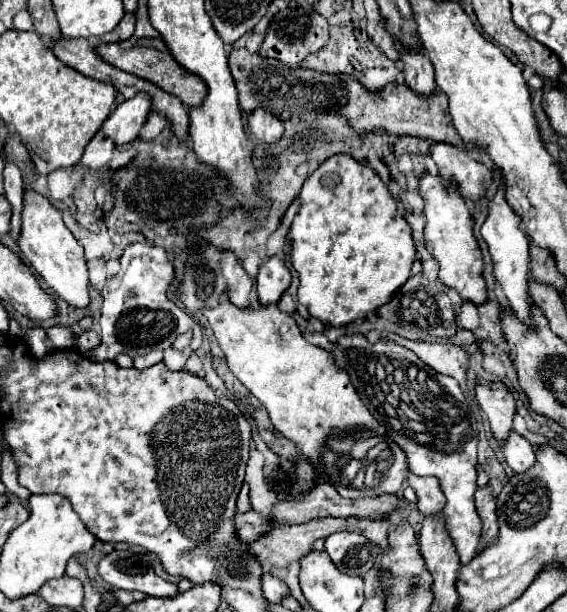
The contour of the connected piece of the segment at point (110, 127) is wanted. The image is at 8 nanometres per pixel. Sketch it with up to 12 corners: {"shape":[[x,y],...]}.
{"shape":[[150,96],[126,100],[100,126],[98,134],[116,146],[138,136]]}

